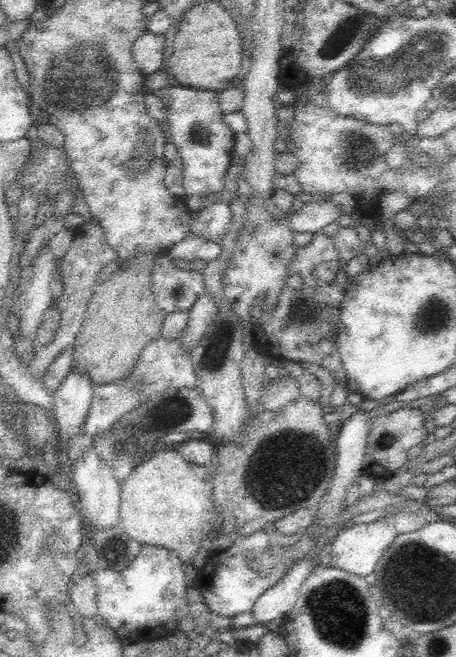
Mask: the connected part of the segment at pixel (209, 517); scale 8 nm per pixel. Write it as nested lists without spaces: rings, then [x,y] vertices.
[[[162,450],[156,458],[140,464],[121,482],[119,527],[142,545],[164,547],[176,553],[184,563],[192,563],[204,536],[219,529],[218,514],[213,497],[216,458],[208,464],[188,462],[176,450]]]

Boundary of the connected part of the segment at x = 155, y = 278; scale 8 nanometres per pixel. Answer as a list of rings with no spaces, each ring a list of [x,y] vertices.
[[[166,253],[156,257],[151,281],[156,307],[166,314],[180,310],[189,312],[194,302],[207,293],[202,271],[180,268]]]

